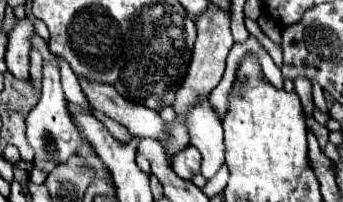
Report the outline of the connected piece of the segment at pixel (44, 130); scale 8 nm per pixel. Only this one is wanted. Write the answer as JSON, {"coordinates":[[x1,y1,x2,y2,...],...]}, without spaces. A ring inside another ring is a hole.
{"coordinates":[[44,60,44,64,42,64,42,96,40,96,40,102,36,104,36,108,26,118,26,138,36,152,34,166,38,166,46,172,52,172,52,168,56,168,58,162,76,154,76,150,84,144,76,126,72,124,72,118,68,116,66,98,64,98,62,86,60,86,60,68,58,68,56,60]]}

